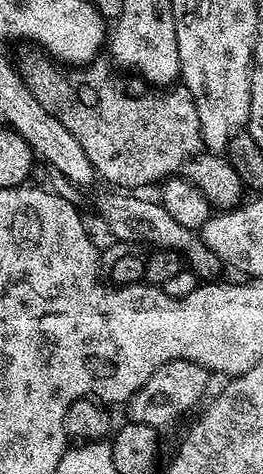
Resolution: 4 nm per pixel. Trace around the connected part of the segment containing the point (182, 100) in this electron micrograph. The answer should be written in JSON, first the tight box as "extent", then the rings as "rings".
{"extent":[16,49,244,212],"rings":[[[30,49],[34,51],[22,51],[16,55],[16,66],[20,77],[26,80],[28,89],[32,89],[32,93],[36,97],[36,101],[40,101],[40,105],[47,107],[50,112],[60,121],[60,125],[64,125],[64,129],[68,129],[68,133],[72,133],[72,137],[76,137],[76,141],[80,141],[80,149],[84,149],[84,153],[88,153],[88,161],[92,161],[97,178],[107,179],[109,186],[114,189],[138,189],[134,187],[146,187],[149,183],[155,183],[155,185],[161,184],[168,179],[186,179],[192,185],[196,185],[200,189],[200,193],[204,193],[206,200],[210,202],[211,208],[215,212],[229,211],[231,207],[239,206],[241,197],[244,194],[244,188],[242,186],[242,179],[239,177],[233,169],[231,169],[229,162],[221,154],[209,151],[204,145],[204,137],[200,133],[200,117],[196,117],[196,105],[192,101],[192,97],[188,93],[188,89],[185,85],[174,85],[169,89],[163,90],[161,93],[156,93],[155,88],[151,84],[147,83],[145,79],[141,77],[135,77],[133,74],[126,73],[123,79],[117,79],[115,68],[112,66],[111,60],[106,57],[98,57],[93,62],[85,65],[75,66],[73,69],[66,70],[60,69],[59,64],[55,62],[45,51],[41,49]]]}

